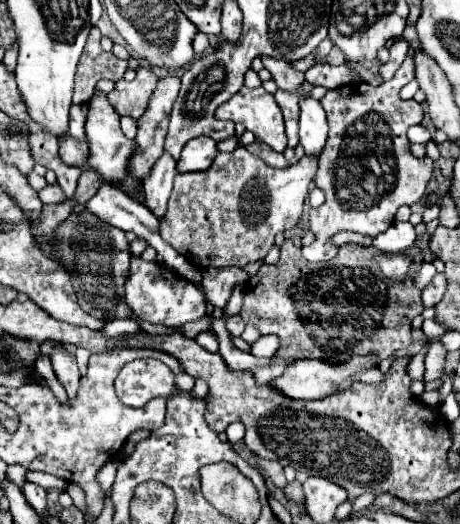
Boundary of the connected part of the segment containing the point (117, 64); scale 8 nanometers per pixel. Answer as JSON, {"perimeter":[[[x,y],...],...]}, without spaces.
{"perimeter":[[[94,26],[80,58],[78,76],[74,78],[74,104],[86,104],[92,98],[98,80],[108,78],[118,82],[126,70],[126,60],[118,60],[112,52],[104,52],[100,48],[100,32]]]}

